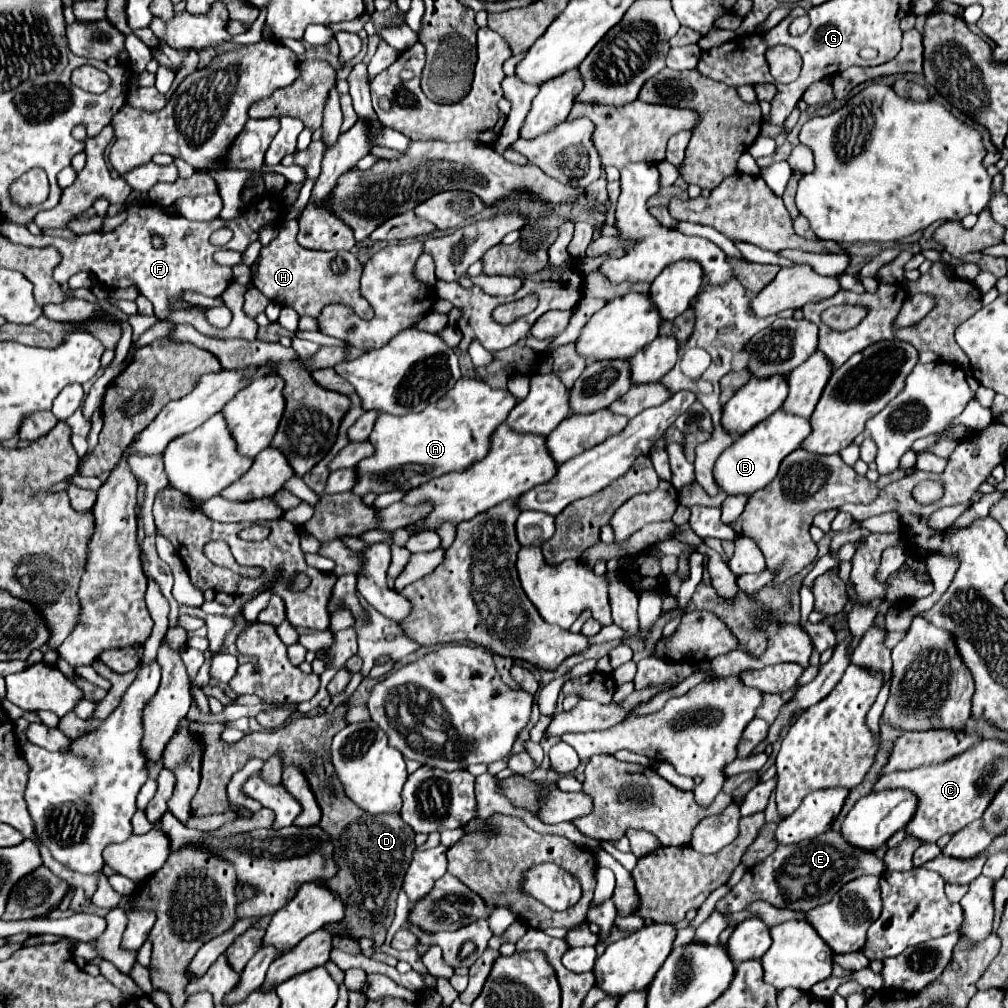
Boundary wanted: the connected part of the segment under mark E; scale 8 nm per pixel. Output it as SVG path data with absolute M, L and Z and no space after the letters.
M826 831L814 839L778 847L772 855L768 855L760 865L748 869L738 885L730 889L728 895L724 895L716 903L716 911L728 915L742 911L748 903L764 899L772 903L774 907L786 907L794 911L808 911L816 905L826 903L832 899L832 895L848 881L860 877L860 875L882 875L884 863L874 853L856 849L848 845L838 831Z

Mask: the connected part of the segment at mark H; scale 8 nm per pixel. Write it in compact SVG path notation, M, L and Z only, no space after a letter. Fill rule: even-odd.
M284 221L280 235L260 249L258 271L252 285L262 291L270 301L292 307L298 315L318 317L326 305L344 303L354 309L362 319L372 319L374 311L360 293L362 265L350 251L310 251L296 243L298 221Z

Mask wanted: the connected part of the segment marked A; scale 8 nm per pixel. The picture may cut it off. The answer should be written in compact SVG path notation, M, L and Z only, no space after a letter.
M462 377L450 391L440 401L426 407L420 413L410 413L406 417L394 417L382 413L374 429L370 433L370 443L374 445L374 455L368 459L362 459L356 465L356 487L352 487L352 493L358 497L364 497L368 493L386 493L386 491L408 491L412 487L418 487L442 473L450 471L464 471L476 461L480 461L488 449L490 449L490 435L492 431L504 423L512 407L516 405L516 399L512 397L510 391L500 391L500 389L490 389L484 381Z

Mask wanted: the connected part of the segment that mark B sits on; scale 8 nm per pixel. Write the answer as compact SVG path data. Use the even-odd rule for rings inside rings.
M776 411L768 419L760 421L756 427L752 427L748 433L744 433L740 439L736 439L716 461L714 465L714 479L720 491L726 495L746 495L750 497L758 489L764 489L778 473L778 467L782 459L800 447L800 443L810 433L810 423L802 417Z

